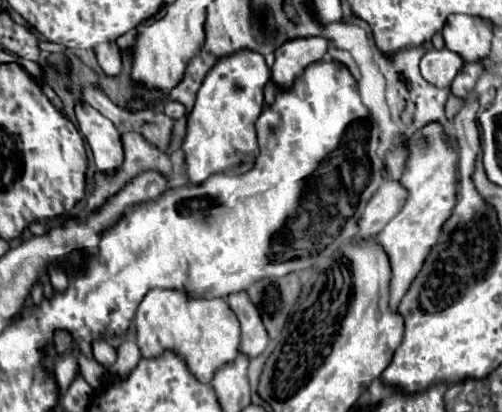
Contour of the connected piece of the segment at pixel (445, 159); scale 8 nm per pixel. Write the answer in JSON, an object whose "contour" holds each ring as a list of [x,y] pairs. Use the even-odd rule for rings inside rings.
{"contour":[[[432,121],[418,129],[408,139],[408,161],[400,183],[408,189],[408,199],[400,213],[376,235],[378,243],[390,257],[392,281],[390,281],[390,307],[396,309],[410,283],[424,265],[428,251],[434,247],[440,235],[440,227],[450,217],[450,211],[458,199],[458,153],[454,141],[444,133],[442,125]]]}

